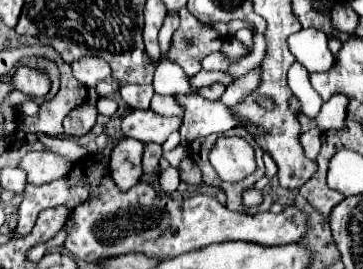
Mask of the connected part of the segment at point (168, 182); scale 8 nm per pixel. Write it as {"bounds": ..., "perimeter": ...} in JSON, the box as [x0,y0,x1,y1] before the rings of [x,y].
{"bounds":[159,165,181,195],"perimeter":[[[169,165],[167,169],[161,173],[161,179],[159,179],[159,189],[161,189],[161,195],[171,195],[177,187],[179,187],[181,179],[179,179],[179,173],[173,165]]]}

